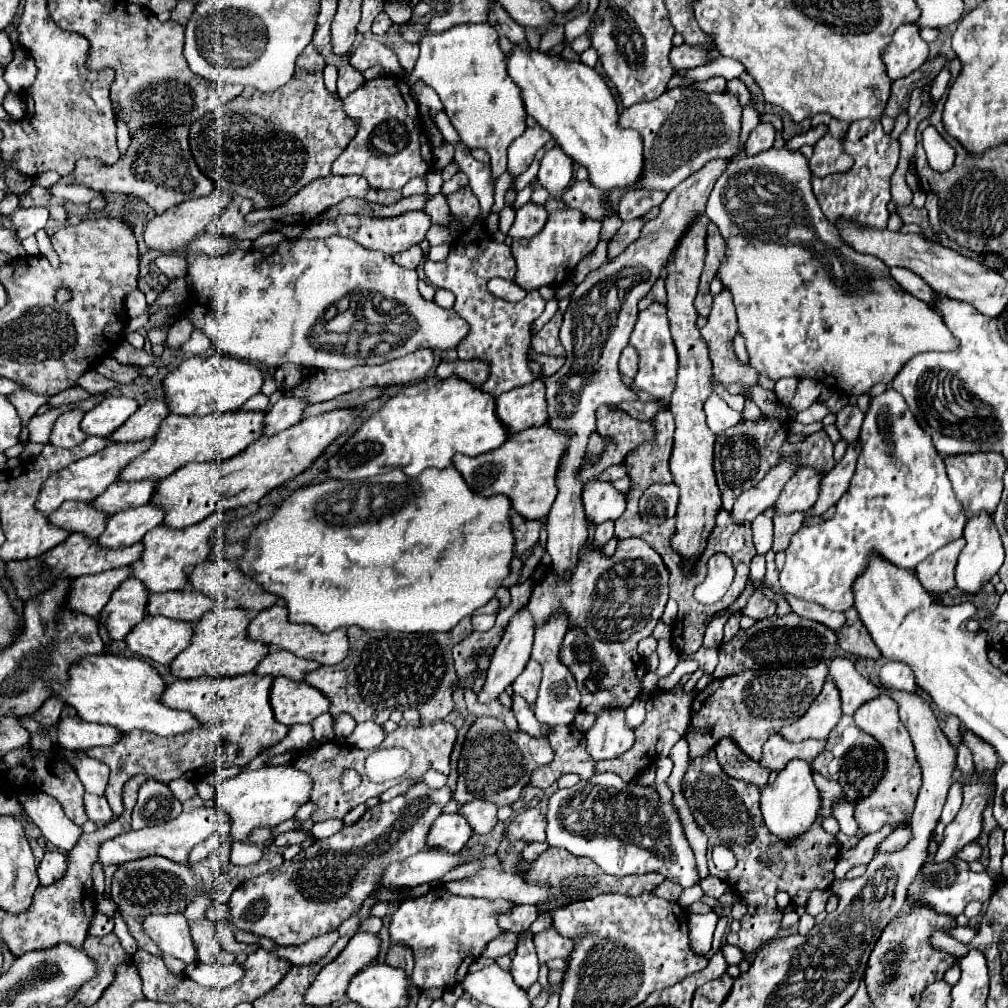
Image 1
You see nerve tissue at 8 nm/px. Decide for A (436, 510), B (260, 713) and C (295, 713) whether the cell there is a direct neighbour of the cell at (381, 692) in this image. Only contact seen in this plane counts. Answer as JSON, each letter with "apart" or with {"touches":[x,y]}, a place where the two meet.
{"A":{"touches":[407,632]},"B":"apart","C":{"touches":[320,692]}}

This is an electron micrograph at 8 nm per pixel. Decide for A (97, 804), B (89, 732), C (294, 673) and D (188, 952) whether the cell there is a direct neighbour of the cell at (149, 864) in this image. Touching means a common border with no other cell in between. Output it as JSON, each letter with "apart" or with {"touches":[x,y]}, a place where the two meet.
{"A":"apart","B":"apart","C":"apart","D":{"touches":[147,933]}}

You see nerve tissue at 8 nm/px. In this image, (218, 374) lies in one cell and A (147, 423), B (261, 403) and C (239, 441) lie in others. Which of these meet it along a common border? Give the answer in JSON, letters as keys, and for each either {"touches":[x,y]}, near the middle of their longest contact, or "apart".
{"A":{"touches":[167,403]},"B":{"touches":[249,398]},"C":{"touches":[205,414]}}

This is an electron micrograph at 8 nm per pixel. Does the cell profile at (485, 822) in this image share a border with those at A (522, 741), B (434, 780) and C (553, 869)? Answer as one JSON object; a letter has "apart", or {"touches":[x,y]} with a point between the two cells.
{"A":{"touches":[481,799]},"B":"apart","C":"apart"}

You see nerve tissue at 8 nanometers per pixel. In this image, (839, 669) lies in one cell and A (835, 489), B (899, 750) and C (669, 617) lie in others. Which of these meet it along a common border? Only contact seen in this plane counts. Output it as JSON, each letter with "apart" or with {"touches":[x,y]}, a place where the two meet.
{"A":"apart","B":{"touches":[867,701]},"C":"apart"}

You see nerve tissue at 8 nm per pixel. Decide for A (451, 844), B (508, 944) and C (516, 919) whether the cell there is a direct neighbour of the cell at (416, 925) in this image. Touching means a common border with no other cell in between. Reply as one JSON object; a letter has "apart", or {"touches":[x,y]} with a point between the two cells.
{"A":"apart","B":{"touches":[490,941]},"C":{"touches":[504,913]}}

